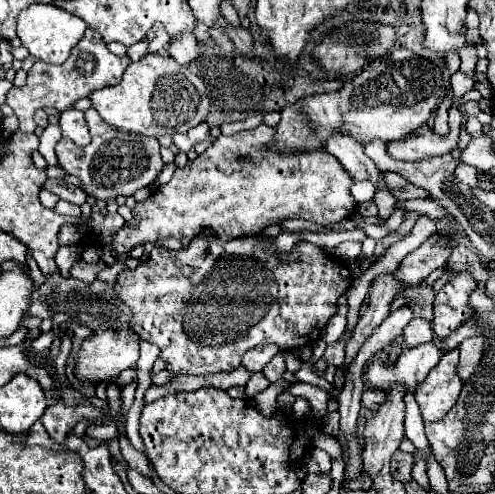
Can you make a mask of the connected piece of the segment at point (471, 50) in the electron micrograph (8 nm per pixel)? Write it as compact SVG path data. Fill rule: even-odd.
M468 45L468 47L462 47L458 51L460 59L462 59L462 65L460 65L460 71L468 77L474 77L474 65L478 61L478 55L476 55L476 45Z

